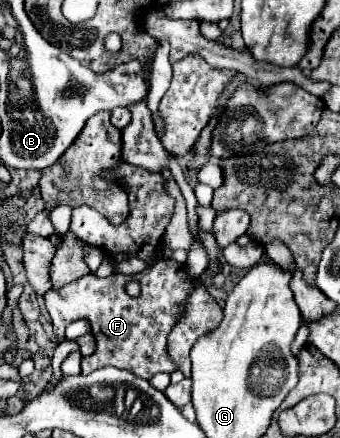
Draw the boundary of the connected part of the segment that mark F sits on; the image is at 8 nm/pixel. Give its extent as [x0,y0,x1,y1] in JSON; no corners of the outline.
[43,259,195,379]

